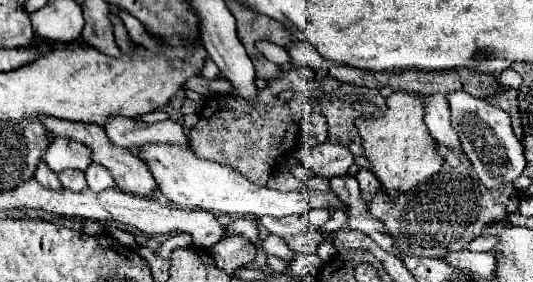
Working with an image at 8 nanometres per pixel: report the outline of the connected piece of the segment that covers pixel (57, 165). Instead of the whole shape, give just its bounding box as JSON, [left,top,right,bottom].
[43,138,91,174]

